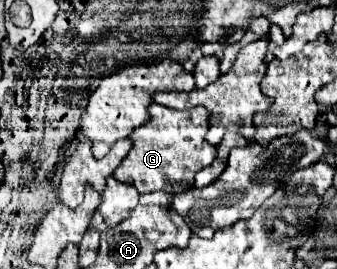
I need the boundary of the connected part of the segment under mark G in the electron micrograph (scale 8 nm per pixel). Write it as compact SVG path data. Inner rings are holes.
M158 103L150 105L152 121L134 129L134 133L130 135L134 145L114 171L114 177L118 181L132 181L138 193L166 191L174 195L192 189L194 175L218 157L218 149L204 139L204 135L208 133L208 117L202 119L196 111L198 107L190 111L179 111Z

